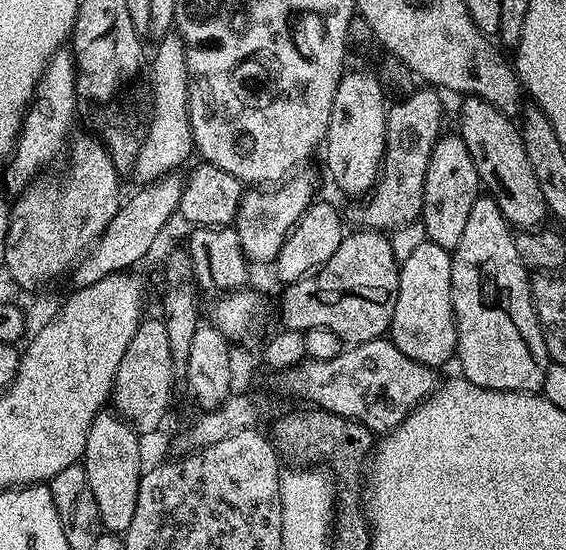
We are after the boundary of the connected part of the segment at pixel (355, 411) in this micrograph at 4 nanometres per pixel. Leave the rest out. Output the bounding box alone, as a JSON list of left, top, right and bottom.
[278,337,438,437]

